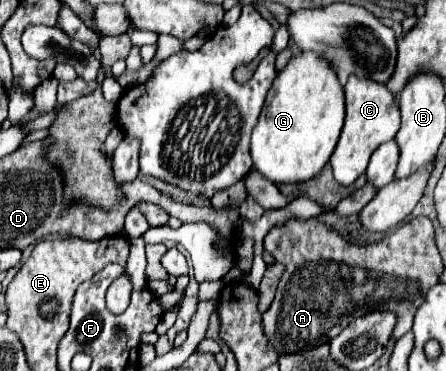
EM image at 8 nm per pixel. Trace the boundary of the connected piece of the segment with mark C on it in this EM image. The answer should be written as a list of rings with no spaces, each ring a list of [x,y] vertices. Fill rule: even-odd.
[[[350,76],[344,86],[344,96],[346,96],[346,122],[336,144],[336,150],[330,158],[330,166],[334,170],[336,182],[342,186],[350,186],[360,174],[364,174],[372,152],[382,142],[392,140],[396,128],[400,126],[400,112],[396,106],[392,106],[394,96],[386,90],[386,86],[374,80],[360,80],[356,76]]]

